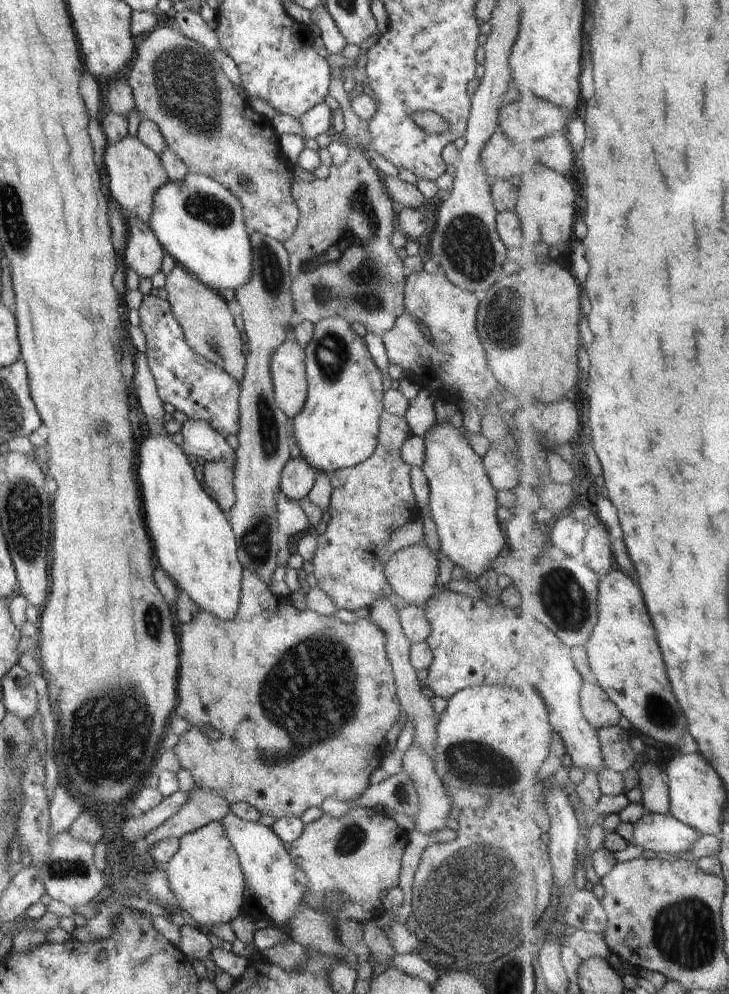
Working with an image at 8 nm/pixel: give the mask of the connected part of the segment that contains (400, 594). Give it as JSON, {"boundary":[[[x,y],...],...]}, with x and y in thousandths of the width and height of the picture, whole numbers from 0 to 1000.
{"boundary":[[[579,545],[549,552],[539,559],[531,560],[527,567],[527,579],[538,591],[539,600],[547,608],[580,610],[601,595],[601,565],[598,556]]]}

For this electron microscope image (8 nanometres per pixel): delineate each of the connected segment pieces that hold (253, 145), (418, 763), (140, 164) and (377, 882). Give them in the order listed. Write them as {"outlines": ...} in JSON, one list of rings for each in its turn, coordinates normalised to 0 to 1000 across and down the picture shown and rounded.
{"outlines":[[[[222,26],[221,28],[209,29],[202,35],[188,39],[184,56],[176,64],[171,71],[170,80],[181,90],[182,100],[185,101],[185,111],[191,113],[195,120],[206,120],[219,130],[222,137],[226,139],[228,145],[244,159],[258,168],[261,174],[277,174],[299,182],[310,188],[332,206],[336,226],[342,231],[357,233],[358,236],[365,236],[377,239],[381,243],[388,244],[394,239],[398,239],[405,234],[406,226],[412,217],[409,208],[401,199],[398,188],[403,181],[402,167],[396,163],[395,158],[385,152],[383,144],[383,136],[373,128],[372,120],[355,116],[342,105],[340,101],[333,101],[324,92],[322,86],[307,75],[302,68],[302,64],[294,60],[291,52],[285,51],[280,46],[276,46],[269,41],[254,37],[241,27]]],[[[567,746],[554,758],[551,771],[568,788],[575,803],[575,817],[568,821],[569,835],[587,841],[595,835],[606,835],[616,817],[624,816],[608,787],[598,779],[594,765]]],[[[173,136],[159,143],[148,143],[141,155],[144,169],[151,177],[152,198],[173,214],[188,217],[198,225],[204,225],[213,193],[232,182],[221,159],[189,138]]],[[[491,812],[480,814],[466,823],[455,823],[447,818],[427,828],[417,830],[414,839],[399,847],[395,859],[403,869],[418,877],[421,883],[421,899],[418,907],[433,915],[439,915],[446,900],[471,898],[481,909],[472,909],[464,918],[462,925],[498,929],[516,925],[524,919],[524,901],[547,891],[550,863],[560,847],[560,838],[540,824],[527,821],[513,812]]]]}

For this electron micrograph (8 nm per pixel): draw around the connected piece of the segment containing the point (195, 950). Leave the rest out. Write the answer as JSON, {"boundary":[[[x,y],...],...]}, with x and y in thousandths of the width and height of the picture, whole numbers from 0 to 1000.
{"boundary":[[[259,927],[247,934],[248,944],[243,953],[262,966],[272,965],[280,968],[280,971],[289,980],[300,978],[299,972],[288,966],[288,958],[292,955],[285,942],[276,938],[272,932]]]}

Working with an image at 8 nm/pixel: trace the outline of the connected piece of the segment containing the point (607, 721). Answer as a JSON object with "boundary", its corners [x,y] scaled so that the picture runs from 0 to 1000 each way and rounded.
{"boundary":[[[804,686],[798,706],[801,718],[819,733],[850,728],[855,716],[822,687]]]}

